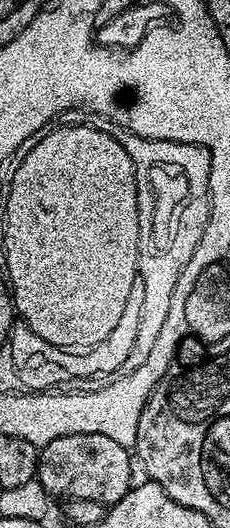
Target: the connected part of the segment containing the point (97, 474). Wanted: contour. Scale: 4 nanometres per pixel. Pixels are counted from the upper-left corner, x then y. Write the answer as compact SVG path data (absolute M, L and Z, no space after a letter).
M79 433L78 435L62 435L50 443L46 443L39 450L36 458L35 480L42 483L42 487L53 499L74 498L91 499L93 503L102 503L105 507L117 505L124 498L131 483L130 461L132 453L122 443L114 443L107 435L93 433Z

